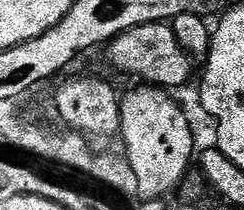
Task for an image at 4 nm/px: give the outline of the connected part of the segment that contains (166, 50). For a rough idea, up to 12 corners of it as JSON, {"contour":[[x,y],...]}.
{"contour":[[165,22],[117,36],[107,58],[140,83],[175,92],[193,59]]}

